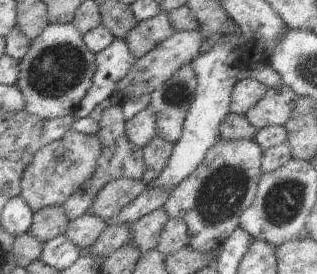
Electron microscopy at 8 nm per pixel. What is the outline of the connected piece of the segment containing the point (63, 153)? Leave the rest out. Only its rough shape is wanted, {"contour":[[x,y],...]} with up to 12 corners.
{"contour":[[70,130],[22,174],[33,212],[63,206],[92,177],[101,143]]}

